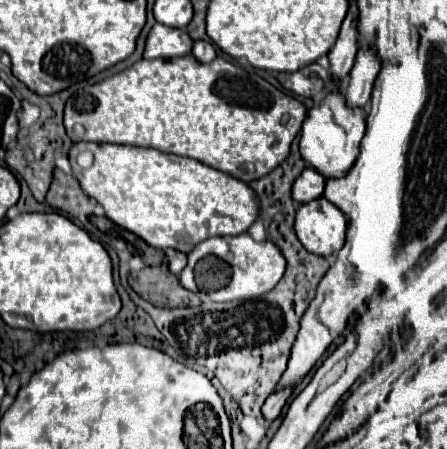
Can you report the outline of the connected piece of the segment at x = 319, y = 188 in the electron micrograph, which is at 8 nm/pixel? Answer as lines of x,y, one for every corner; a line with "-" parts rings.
307,166
305,172
293,184
293,198
295,198
295,202
303,204
303,202
319,198
323,194
323,184
325,184
325,178
315,168

